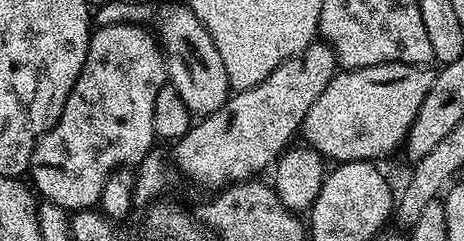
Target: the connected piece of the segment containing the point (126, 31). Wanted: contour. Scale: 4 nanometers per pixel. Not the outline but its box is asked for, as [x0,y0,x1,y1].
[30,24,168,211]

